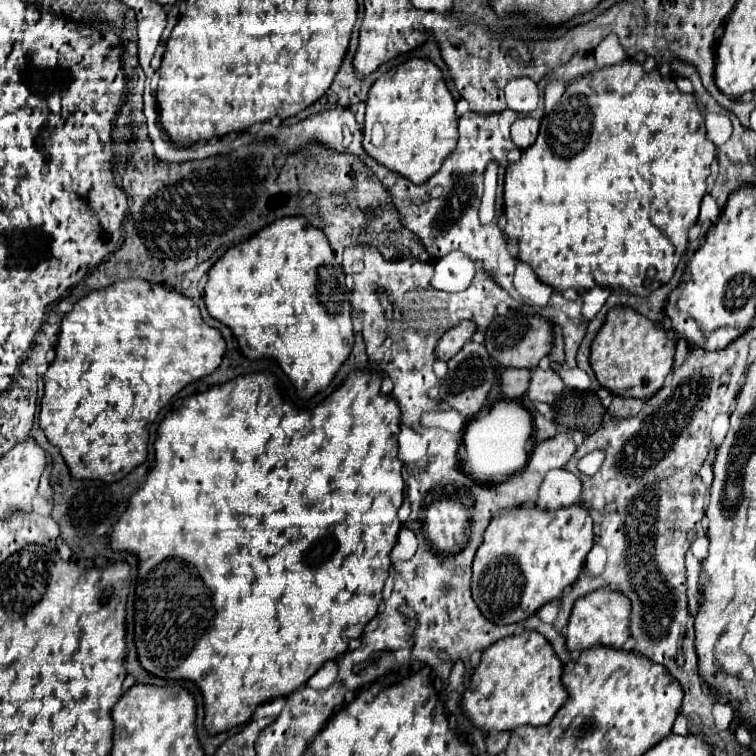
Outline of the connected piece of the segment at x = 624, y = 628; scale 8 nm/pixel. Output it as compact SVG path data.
M601 587L595 589L575 601L571 611L571 619L567 625L567 649L569 651L583 651L593 645L609 645L609 647L623 647L629 639L629 623L631 623L631 601L623 597L617 589Z

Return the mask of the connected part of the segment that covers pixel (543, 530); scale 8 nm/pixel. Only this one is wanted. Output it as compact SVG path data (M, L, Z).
M525 505L503 509L491 519L473 561L471 589L479 611L497 625L525 621L577 581L583 571L583 557L593 545L593 521L583 505L557 511Z

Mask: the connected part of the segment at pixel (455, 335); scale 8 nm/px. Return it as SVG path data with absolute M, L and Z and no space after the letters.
M461 321L457 327L449 329L437 343L437 357L441 361L449 361L451 357L455 357L455 353L459 353L459 349L463 349L467 341L471 341L475 331L477 329L475 325L471 325L471 321Z

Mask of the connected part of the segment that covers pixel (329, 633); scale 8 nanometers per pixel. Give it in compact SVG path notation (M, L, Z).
M375 367L357 369L315 409L297 409L289 405L277 389L273 373L249 373L227 383L209 387L203 393L183 397L165 415L155 441L155 465L145 485L129 499L127 511L111 531L111 547L131 551L139 557L139 575L135 587L135 645L141 665L163 679L191 679L203 693L205 727L209 733L227 731L251 719L259 703L275 697L287 697L329 659L345 653L349 639L359 639L365 625L377 615L383 601L383 587L391 567L389 551L401 529L397 511L403 503L403 463L399 459L399 405L381 393L383 373Z

